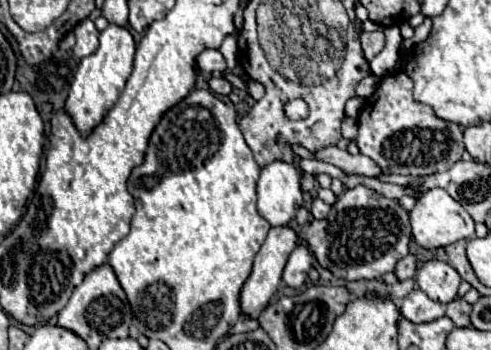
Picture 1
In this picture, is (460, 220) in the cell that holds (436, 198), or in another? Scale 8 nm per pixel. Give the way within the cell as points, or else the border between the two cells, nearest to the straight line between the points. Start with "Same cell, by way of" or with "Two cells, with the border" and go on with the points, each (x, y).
Same cell, by way of (455, 220)

